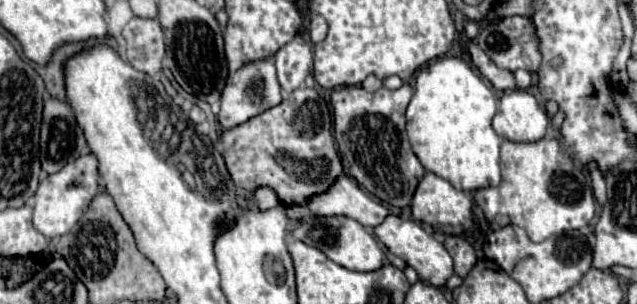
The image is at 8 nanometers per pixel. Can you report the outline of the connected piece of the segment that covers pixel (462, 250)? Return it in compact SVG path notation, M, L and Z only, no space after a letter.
M447 236L443 246L447 248L447 252L453 258L453 272L461 278L465 278L469 274L469 270L475 266L477 256L471 244L467 244L463 238L459 236Z

